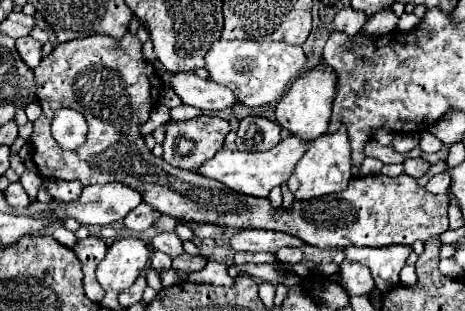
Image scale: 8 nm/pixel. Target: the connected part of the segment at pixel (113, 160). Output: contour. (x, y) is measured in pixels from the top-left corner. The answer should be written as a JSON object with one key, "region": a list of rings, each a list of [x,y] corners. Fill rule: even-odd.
{"region":[[[130,31],[124,35],[124,41],[112,41],[112,37],[92,35],[92,37],[82,37],[82,39],[56,45],[56,49],[48,57],[44,57],[42,63],[34,69],[36,97],[42,107],[42,117],[34,121],[30,145],[32,145],[32,161],[42,177],[64,179],[64,181],[78,179],[82,181],[82,185],[116,181],[122,185],[130,185],[132,189],[140,189],[140,193],[144,193],[144,203],[152,205],[154,209],[166,215],[178,217],[180,221],[214,223],[214,225],[232,227],[232,229],[282,231],[318,249],[344,249],[348,245],[354,245],[354,247],[382,247],[382,245],[396,245],[396,243],[412,245],[418,239],[426,241],[430,237],[436,237],[448,231],[448,211],[446,211],[448,195],[428,193],[424,187],[416,183],[414,177],[408,177],[406,173],[398,177],[384,177],[384,175],[356,177],[356,179],[350,179],[348,189],[342,193],[324,195],[320,199],[310,199],[310,201],[294,201],[294,209],[284,211],[284,209],[272,209],[268,199],[248,197],[228,189],[226,185],[220,185],[220,181],[216,179],[208,179],[208,177],[202,177],[200,173],[166,165],[162,159],[152,155],[152,151],[144,143],[144,137],[140,135],[140,125],[148,121],[150,111],[158,103],[160,91],[162,91],[162,81],[156,75],[154,65],[150,65],[150,79],[148,79],[148,63],[144,61],[140,49],[142,49],[140,39],[132,35]],[[60,107],[70,107],[80,111],[88,123],[86,143],[74,151],[62,149],[50,135],[52,117],[56,109]]]}

